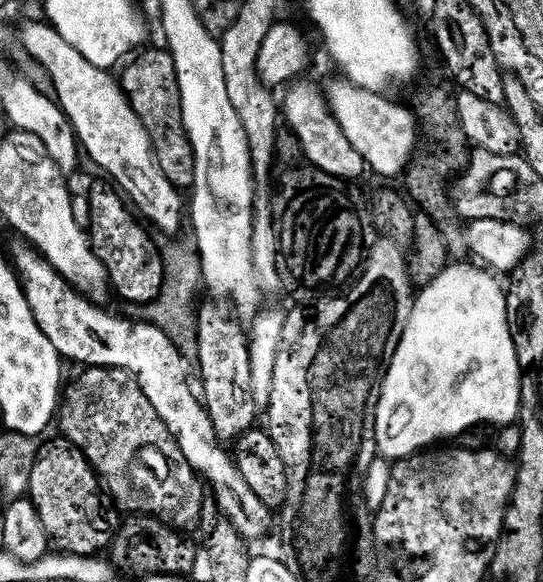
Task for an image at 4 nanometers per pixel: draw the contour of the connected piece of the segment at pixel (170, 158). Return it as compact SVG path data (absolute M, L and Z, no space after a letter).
M142 49L136 55L138 58L134 62L126 61L125 71L119 74L119 81L125 99L129 101L135 116L139 116L147 132L149 145L153 147L153 158L163 172L163 176L167 176L172 186L189 188L192 187L195 176L195 156L181 119L181 93L175 64L168 49L160 49Z

